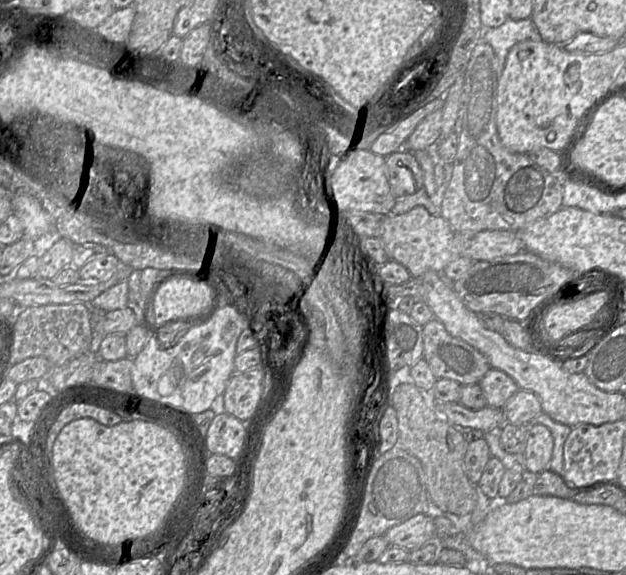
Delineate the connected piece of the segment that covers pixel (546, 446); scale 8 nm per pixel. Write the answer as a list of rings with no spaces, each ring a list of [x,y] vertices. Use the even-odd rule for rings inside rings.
[[[541,424],[534,425],[528,433],[524,452],[524,467],[533,473],[540,474],[549,470],[554,440],[550,430]]]

